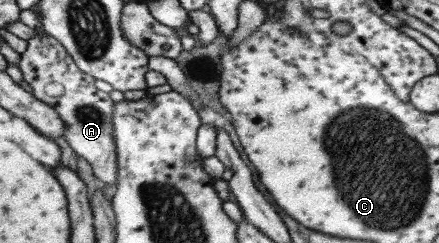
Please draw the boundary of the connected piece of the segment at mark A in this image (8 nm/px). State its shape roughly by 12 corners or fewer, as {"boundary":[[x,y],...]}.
{"boundary":[[46,33],[17,64],[98,180],[116,182],[113,100]]}

